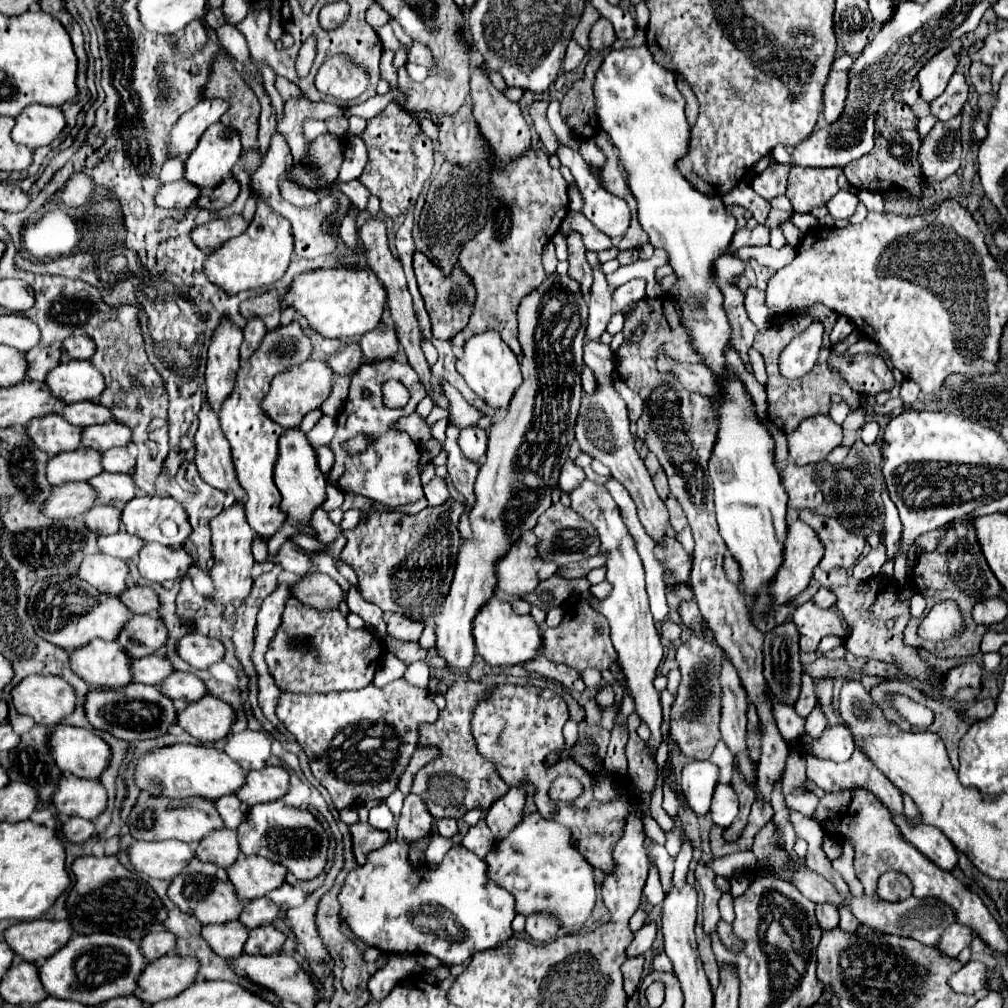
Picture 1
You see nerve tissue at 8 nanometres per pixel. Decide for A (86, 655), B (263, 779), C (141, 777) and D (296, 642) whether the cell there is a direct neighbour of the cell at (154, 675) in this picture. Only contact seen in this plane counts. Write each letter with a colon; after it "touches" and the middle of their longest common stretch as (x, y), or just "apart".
A: touches (131, 670)
B: apart
C: apart
D: apart

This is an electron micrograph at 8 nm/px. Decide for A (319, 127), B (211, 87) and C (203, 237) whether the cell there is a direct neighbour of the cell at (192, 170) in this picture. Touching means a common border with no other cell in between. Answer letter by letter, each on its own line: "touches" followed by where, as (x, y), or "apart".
A: apart
B: touches (236, 135)
C: apart

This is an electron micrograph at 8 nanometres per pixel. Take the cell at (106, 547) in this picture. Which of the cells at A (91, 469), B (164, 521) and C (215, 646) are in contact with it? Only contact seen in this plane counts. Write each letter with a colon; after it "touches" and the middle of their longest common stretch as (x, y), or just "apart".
A: apart
B: touches (133, 535)
C: apart

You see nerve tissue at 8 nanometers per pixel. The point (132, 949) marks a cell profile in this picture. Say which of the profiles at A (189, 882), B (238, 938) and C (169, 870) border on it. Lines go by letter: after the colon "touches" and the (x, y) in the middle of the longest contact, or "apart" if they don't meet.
A: apart
B: apart
C: apart

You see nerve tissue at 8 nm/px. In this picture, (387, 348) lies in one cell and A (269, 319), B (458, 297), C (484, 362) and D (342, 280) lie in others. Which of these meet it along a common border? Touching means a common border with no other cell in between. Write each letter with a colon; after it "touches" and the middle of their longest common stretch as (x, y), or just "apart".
A: apart
B: apart
C: apart
D: touches (370, 329)

